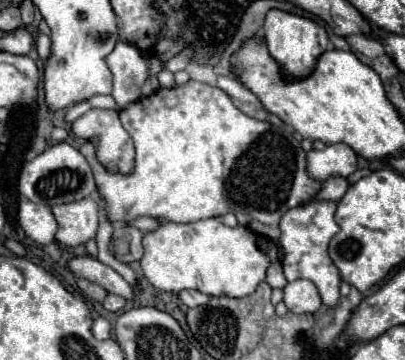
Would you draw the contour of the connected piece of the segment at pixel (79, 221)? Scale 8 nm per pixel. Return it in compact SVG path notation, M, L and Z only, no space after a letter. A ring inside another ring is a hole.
M83 198L83 202L69 202L51 208L59 230L55 240L61 246L79 246L95 238L99 224L99 204L93 198Z

